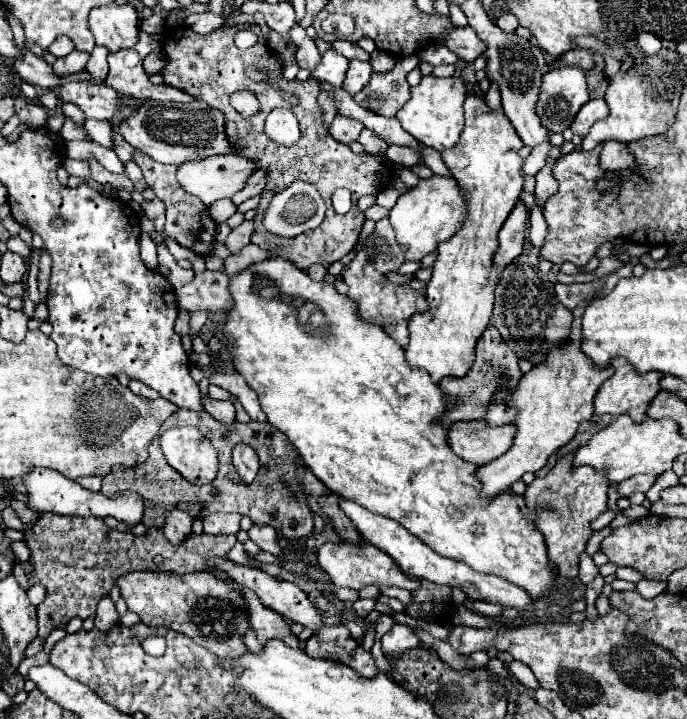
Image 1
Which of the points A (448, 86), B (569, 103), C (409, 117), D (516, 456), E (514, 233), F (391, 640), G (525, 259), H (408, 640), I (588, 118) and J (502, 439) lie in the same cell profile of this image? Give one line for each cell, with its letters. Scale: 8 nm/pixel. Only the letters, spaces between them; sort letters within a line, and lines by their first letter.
A C
B
D
E
F H
G
I
J

